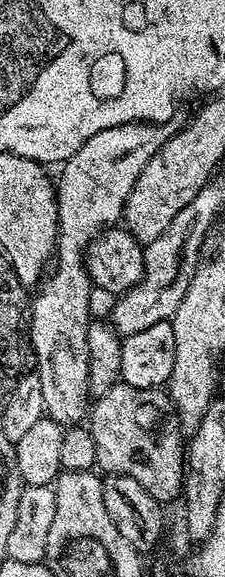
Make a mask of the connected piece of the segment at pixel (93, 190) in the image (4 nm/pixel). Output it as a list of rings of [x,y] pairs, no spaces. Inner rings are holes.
[[[144,123],[119,125],[106,131],[98,131],[69,161],[63,162],[60,181],[56,185],[56,202],[58,203],[58,219],[60,231],[56,238],[54,268],[41,280],[30,301],[30,336],[34,365],[42,383],[42,399],[44,412],[53,421],[65,427],[81,424],[90,409],[90,390],[88,388],[88,323],[92,309],[92,293],[94,286],[88,277],[88,269],[84,266],[84,254],[89,245],[104,232],[115,226],[123,218],[124,205],[127,203],[131,189],[138,181],[147,161],[159,151],[161,142],[151,133]]]

